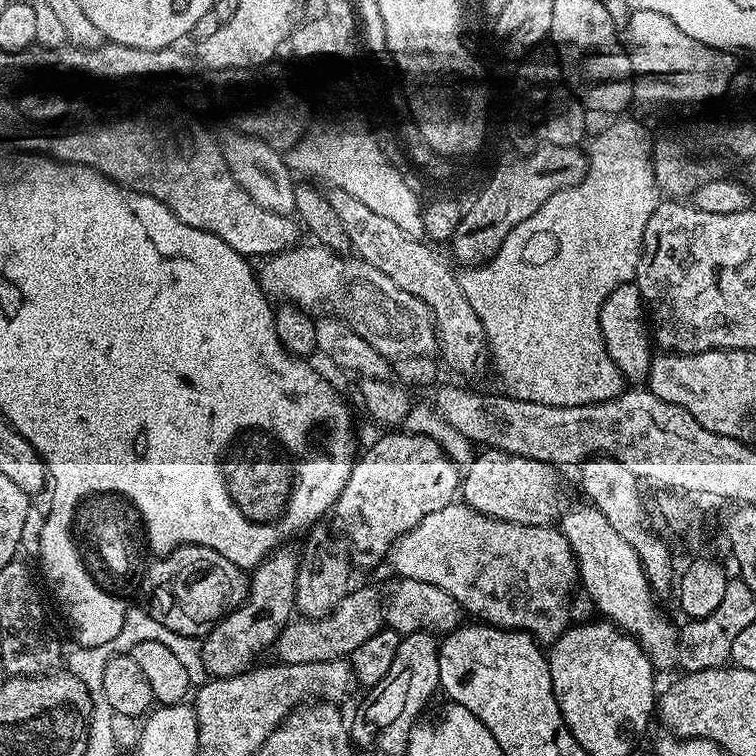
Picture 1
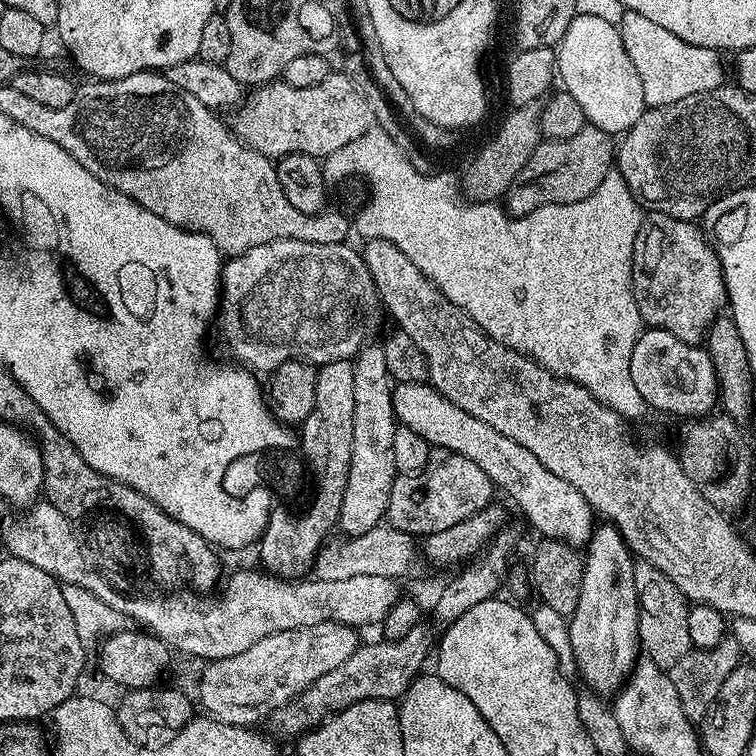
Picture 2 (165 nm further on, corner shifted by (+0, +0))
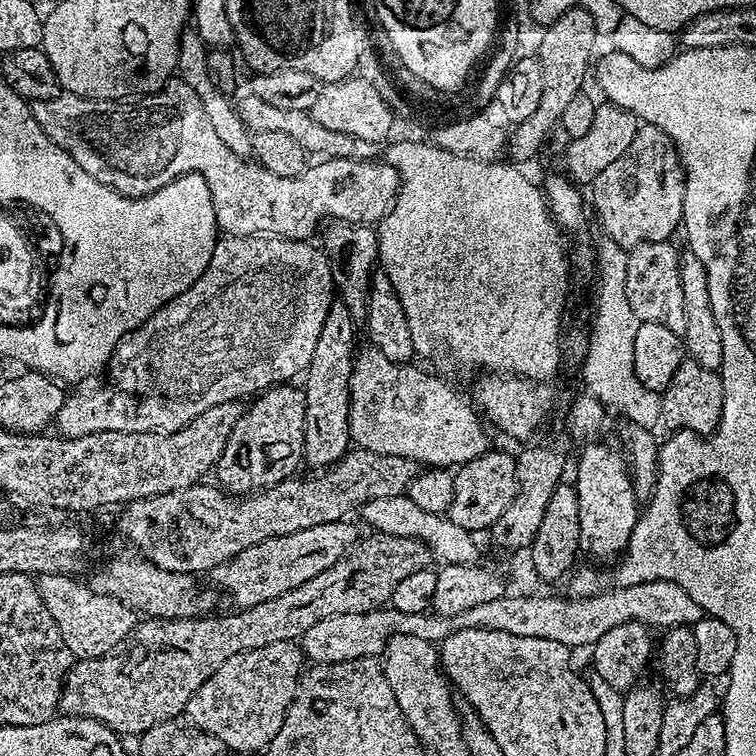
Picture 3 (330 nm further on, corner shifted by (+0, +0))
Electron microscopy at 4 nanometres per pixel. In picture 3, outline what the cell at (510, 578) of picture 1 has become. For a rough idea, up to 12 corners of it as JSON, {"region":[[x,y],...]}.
{"region":[[344,520],[266,538],[214,569],[237,609],[330,570]]}

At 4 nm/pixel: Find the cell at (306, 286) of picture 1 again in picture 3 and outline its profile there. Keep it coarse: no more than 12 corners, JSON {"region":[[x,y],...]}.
{"region":[[221,235],[54,428],[177,432],[307,369],[315,243]]}

